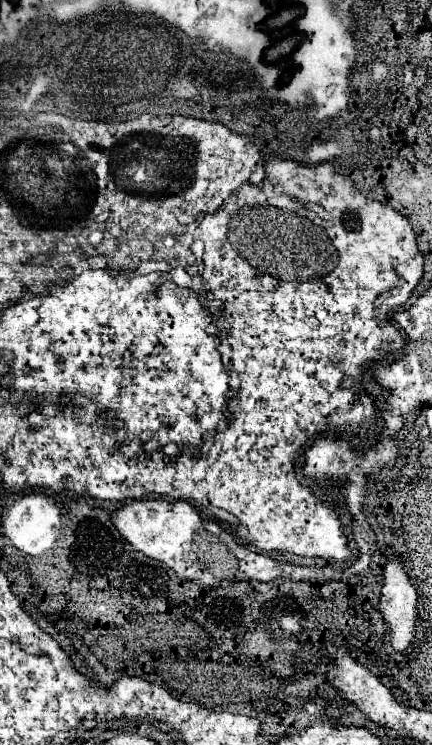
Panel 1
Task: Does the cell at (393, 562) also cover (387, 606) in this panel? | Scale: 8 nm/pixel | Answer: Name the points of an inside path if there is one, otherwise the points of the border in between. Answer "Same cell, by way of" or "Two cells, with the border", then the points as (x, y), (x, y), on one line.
Same cell, by way of (394, 609)

